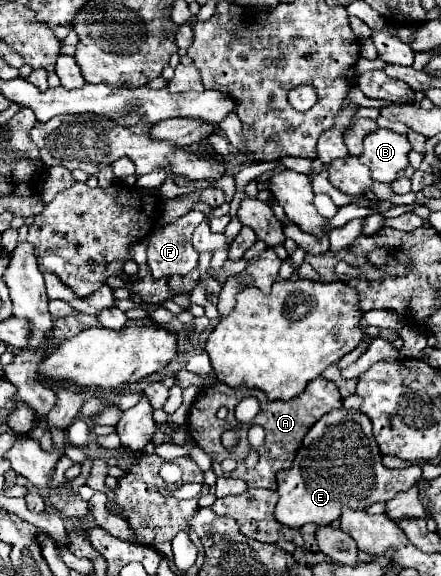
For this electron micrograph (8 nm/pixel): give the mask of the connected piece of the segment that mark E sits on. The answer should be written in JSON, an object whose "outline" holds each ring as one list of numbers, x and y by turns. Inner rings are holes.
{"outline":[[337,408,337,410,327,412,319,422,313,424,313,428,307,432,291,468,277,472,279,502,275,508,275,518,289,528,299,528,299,526,311,524,311,522,317,526,325,526,325,524,331,524,335,518,339,518,343,508,365,510,367,506,371,506,375,502,387,502,387,500,395,498,399,492,405,492,411,486,415,486,419,478,421,478,421,468,417,464,409,466,405,470,385,468,381,462,381,452,377,448,373,432,371,432,371,420,361,410]]}

